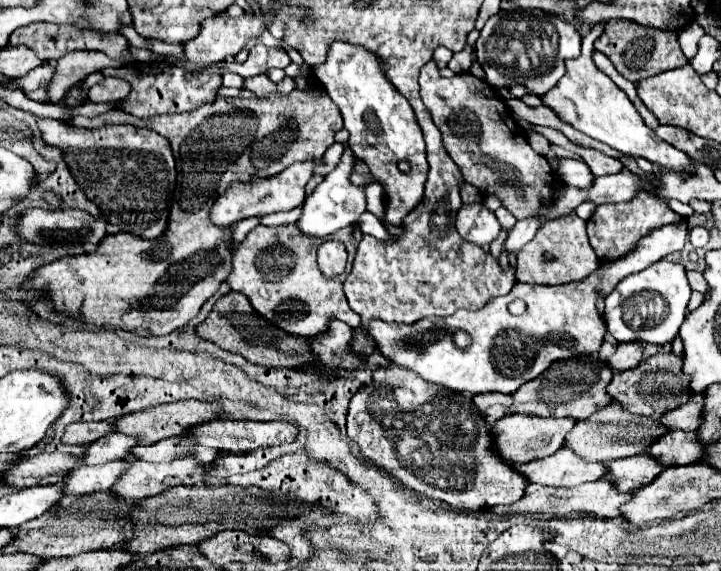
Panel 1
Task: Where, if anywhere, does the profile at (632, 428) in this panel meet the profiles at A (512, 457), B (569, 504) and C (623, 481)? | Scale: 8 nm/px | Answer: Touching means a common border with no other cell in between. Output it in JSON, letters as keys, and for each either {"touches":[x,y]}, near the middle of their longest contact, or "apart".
{"A":{"touches":[568,432]},"B":"apart","C":{"touches":[624,458]}}

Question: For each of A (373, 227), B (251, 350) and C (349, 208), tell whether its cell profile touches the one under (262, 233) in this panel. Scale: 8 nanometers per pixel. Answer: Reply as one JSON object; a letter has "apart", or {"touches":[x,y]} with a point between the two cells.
{"A":{"touches":[360,229]},"B":{"touches":[267,319]},"C":{"touches":[324,236]}}

